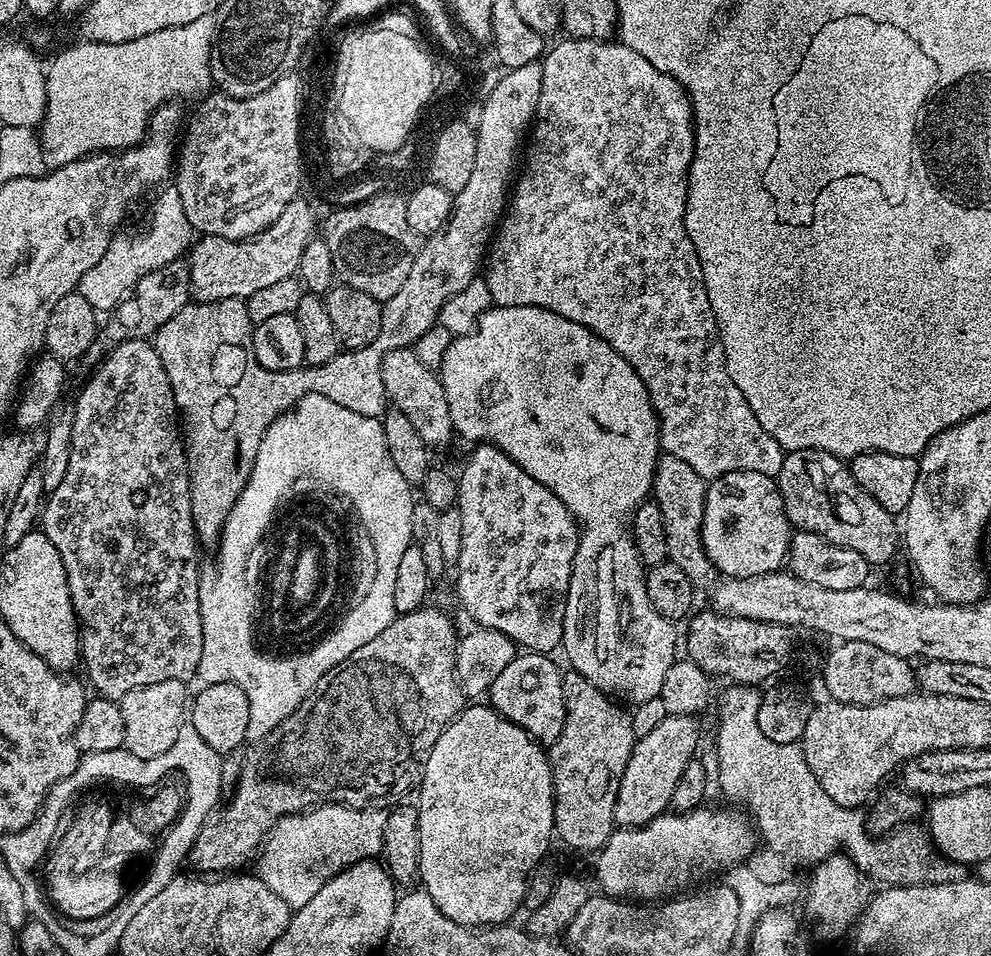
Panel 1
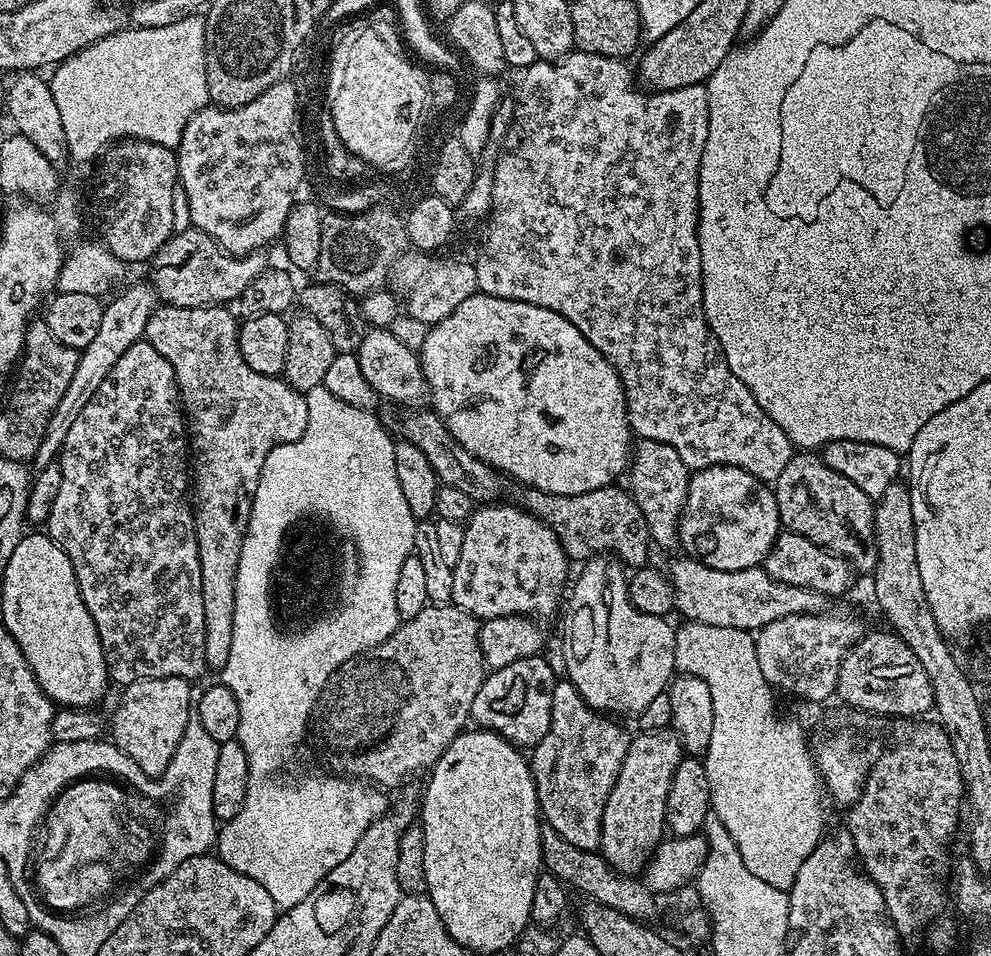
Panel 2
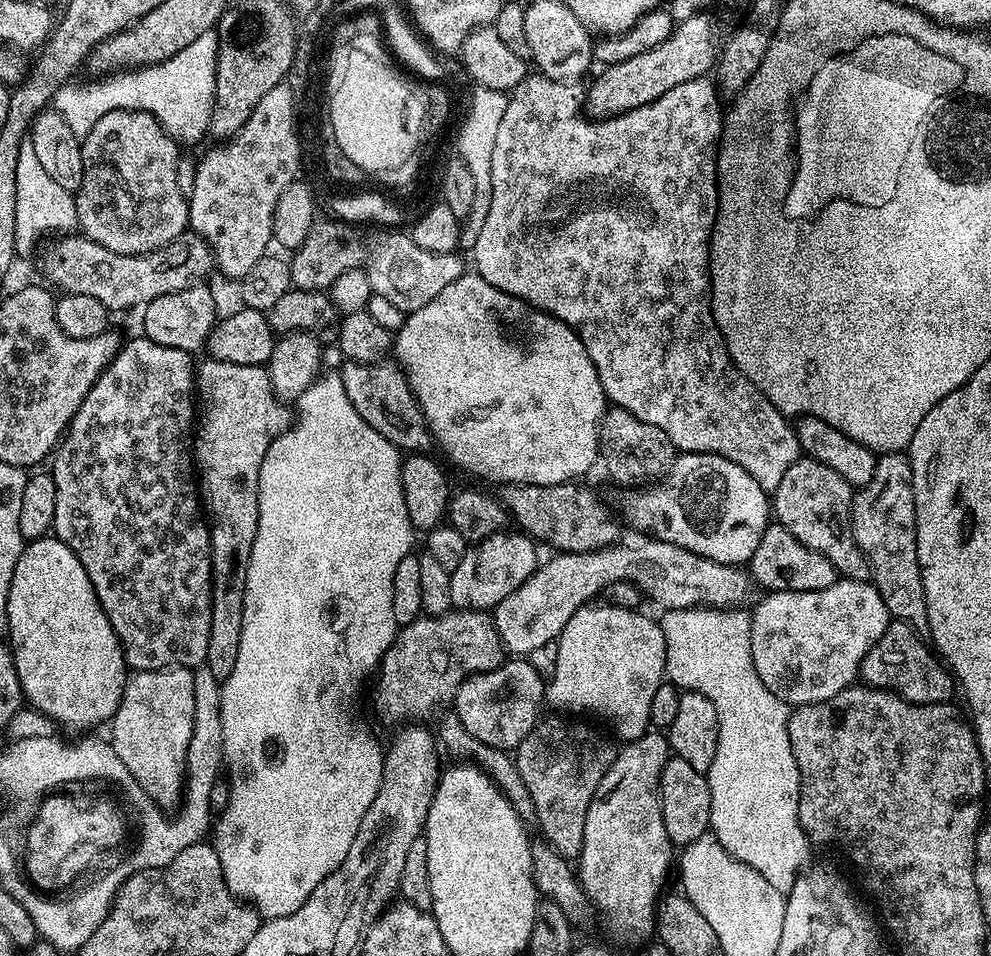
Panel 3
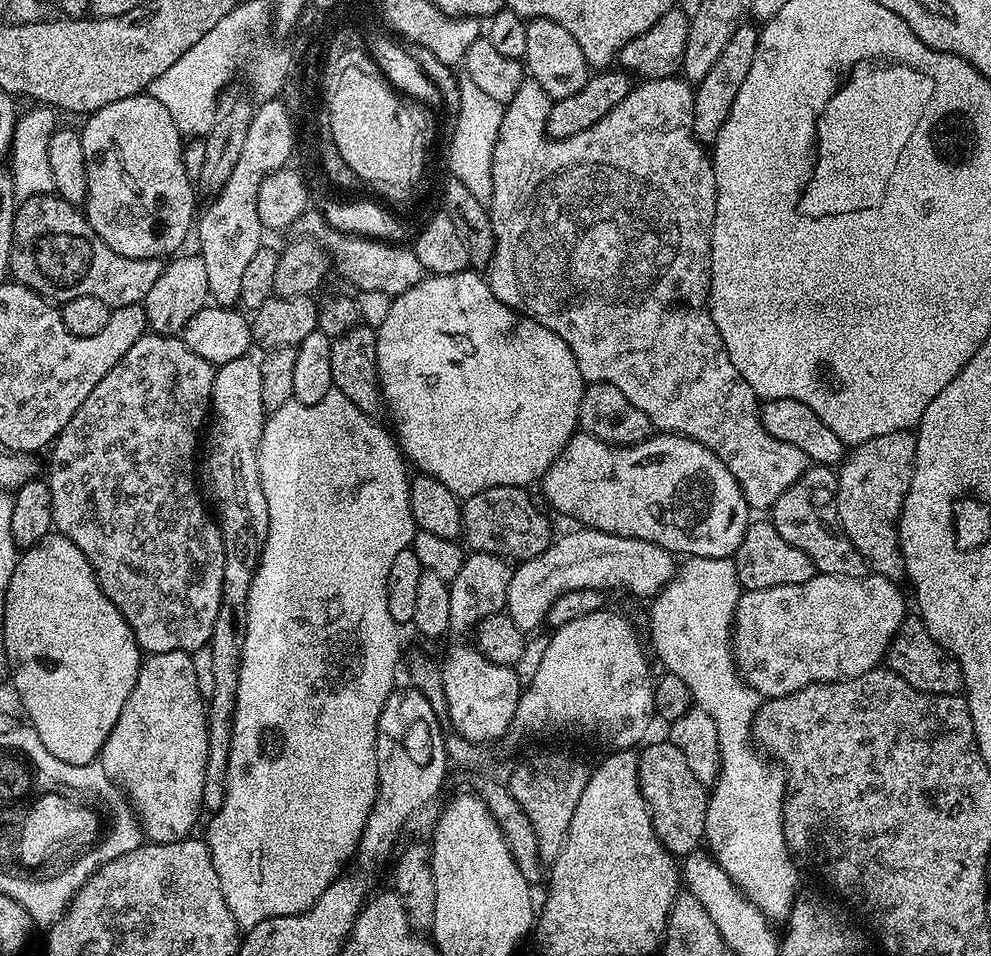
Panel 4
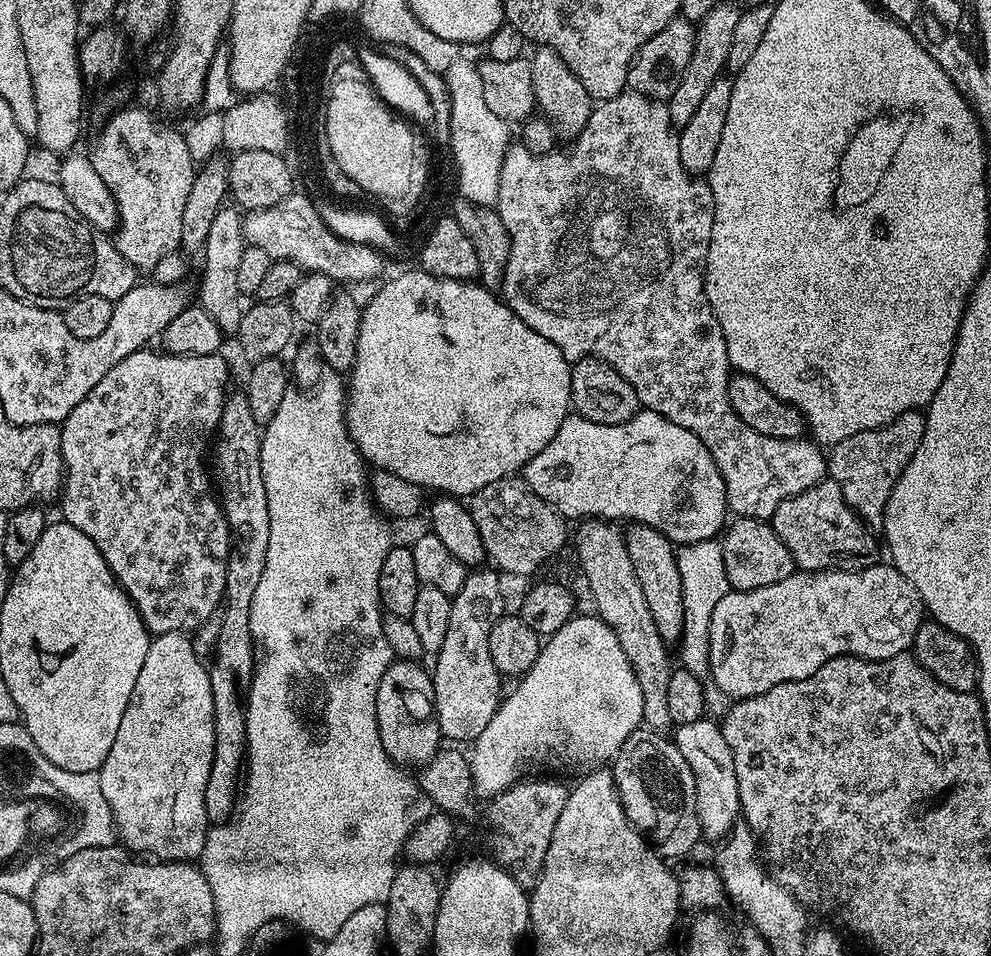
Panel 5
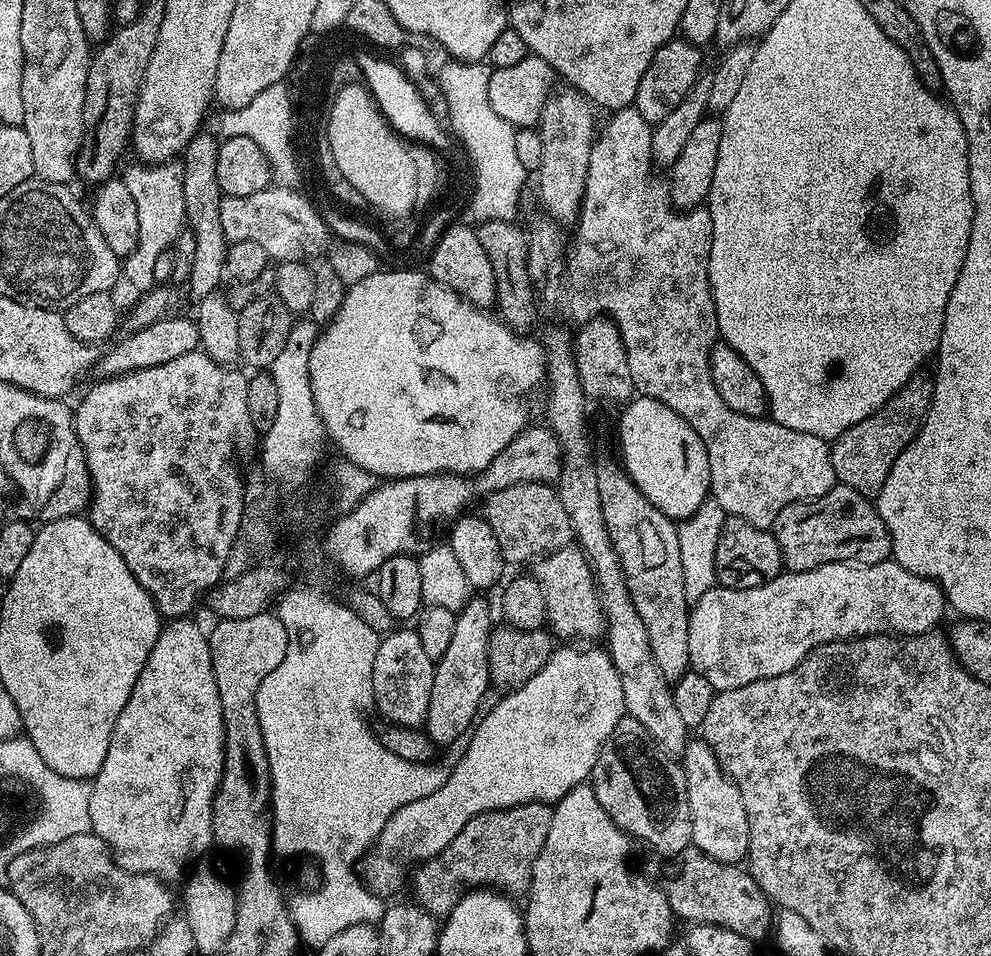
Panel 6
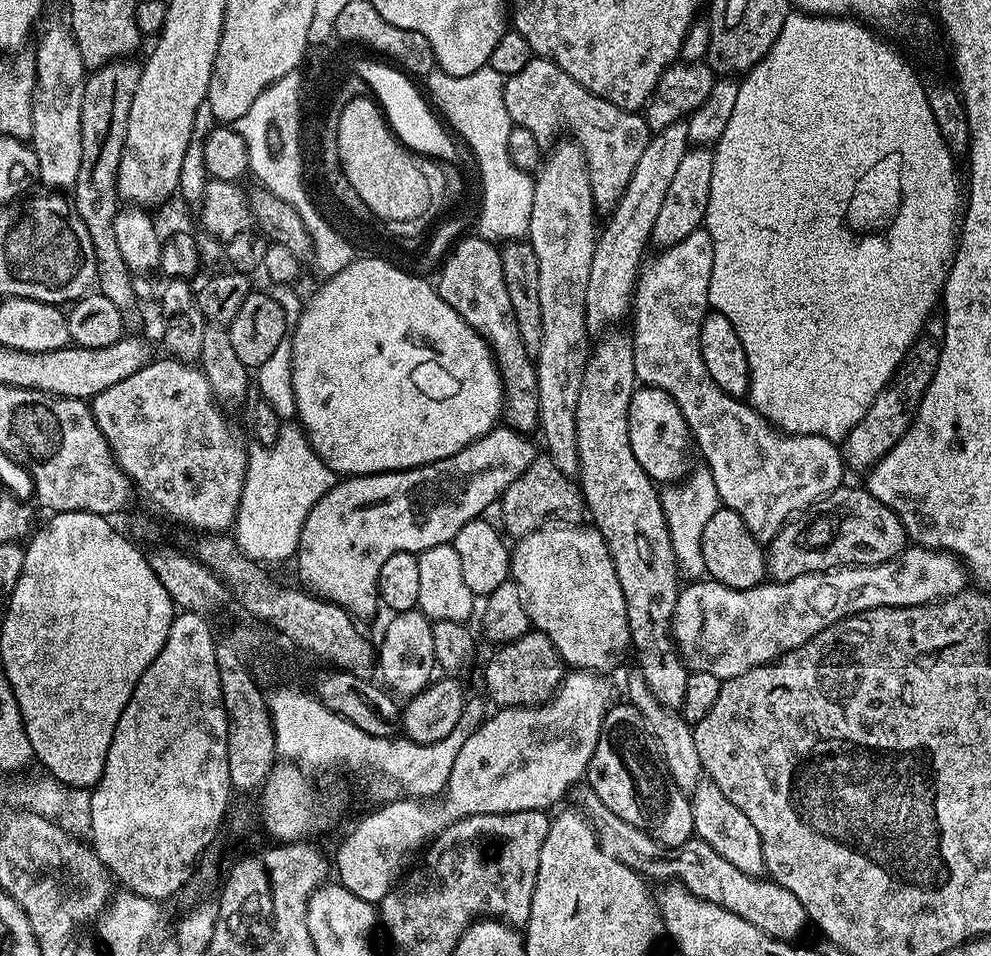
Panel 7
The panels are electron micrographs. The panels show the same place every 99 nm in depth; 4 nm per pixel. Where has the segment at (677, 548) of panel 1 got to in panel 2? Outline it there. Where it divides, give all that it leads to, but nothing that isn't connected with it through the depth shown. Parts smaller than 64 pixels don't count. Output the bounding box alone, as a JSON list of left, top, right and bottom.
[630,439,690,548]

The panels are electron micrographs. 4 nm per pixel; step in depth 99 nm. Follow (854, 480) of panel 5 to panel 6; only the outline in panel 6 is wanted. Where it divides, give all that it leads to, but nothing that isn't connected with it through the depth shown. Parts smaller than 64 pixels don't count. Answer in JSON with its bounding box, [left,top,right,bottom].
[831,375,934,498]

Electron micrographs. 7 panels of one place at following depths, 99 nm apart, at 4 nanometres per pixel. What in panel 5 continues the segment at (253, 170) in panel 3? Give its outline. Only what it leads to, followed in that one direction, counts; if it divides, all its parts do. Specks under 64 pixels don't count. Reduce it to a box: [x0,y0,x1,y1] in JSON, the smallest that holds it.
[198,206,245,334]

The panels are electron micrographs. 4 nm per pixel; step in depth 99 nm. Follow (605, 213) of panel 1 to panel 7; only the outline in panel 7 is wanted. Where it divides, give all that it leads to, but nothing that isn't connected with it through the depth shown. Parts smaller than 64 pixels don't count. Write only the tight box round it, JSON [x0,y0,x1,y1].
[630,226,846,546]

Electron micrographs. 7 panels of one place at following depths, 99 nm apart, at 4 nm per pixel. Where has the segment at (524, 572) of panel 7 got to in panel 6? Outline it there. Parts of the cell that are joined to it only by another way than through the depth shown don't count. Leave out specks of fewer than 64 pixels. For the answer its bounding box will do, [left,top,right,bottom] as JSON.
[534,546,605,642]

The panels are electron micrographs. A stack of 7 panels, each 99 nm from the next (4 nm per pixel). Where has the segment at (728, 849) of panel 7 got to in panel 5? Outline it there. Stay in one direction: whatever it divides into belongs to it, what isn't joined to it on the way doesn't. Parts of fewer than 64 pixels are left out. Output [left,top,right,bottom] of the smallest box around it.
[675,718,742,841]

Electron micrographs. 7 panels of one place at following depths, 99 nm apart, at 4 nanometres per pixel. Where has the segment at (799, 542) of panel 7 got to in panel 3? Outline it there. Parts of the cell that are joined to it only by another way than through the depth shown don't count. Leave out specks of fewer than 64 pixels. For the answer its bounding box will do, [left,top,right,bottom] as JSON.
[770,458,870,581]

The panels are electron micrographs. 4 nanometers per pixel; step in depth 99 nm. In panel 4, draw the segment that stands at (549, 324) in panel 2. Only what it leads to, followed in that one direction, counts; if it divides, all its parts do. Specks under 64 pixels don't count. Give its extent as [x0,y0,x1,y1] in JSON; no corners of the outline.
[375,270,586,498]

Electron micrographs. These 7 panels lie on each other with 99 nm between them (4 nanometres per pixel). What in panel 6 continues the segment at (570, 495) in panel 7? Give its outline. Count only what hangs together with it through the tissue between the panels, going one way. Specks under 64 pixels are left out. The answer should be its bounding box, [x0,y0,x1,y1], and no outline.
[484,483,572,563]

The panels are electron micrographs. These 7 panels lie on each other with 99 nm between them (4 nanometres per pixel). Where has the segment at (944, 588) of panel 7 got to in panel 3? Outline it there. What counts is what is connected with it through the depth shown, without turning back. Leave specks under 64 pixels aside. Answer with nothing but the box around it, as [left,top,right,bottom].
[750,579,890,706]

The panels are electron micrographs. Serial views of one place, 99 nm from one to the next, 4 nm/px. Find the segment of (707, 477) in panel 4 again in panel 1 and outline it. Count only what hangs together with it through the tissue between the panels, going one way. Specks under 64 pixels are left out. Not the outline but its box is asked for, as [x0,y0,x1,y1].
[700,472,794,578]

